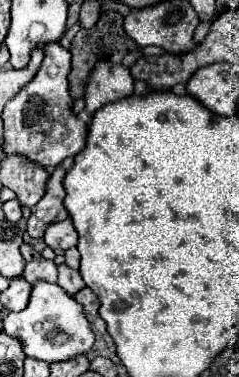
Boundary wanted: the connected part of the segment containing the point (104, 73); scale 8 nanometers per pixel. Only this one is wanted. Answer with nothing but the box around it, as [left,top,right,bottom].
[85,61,133,117]

